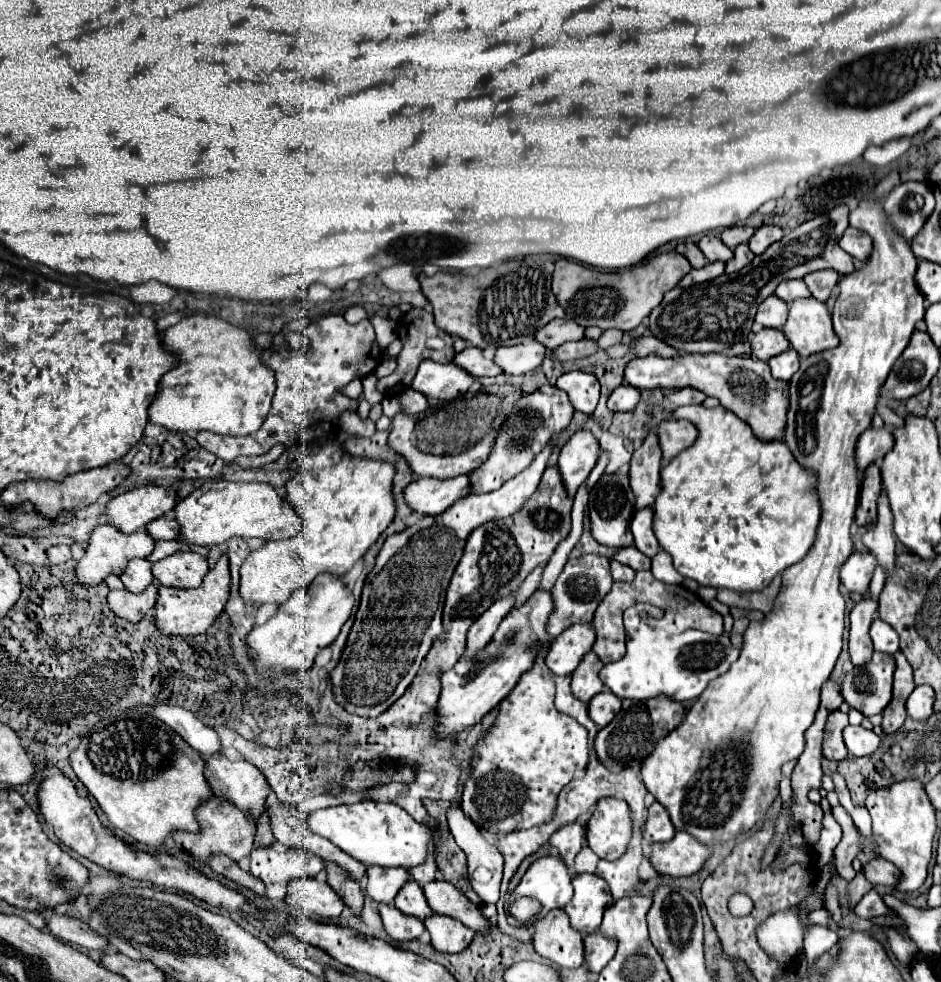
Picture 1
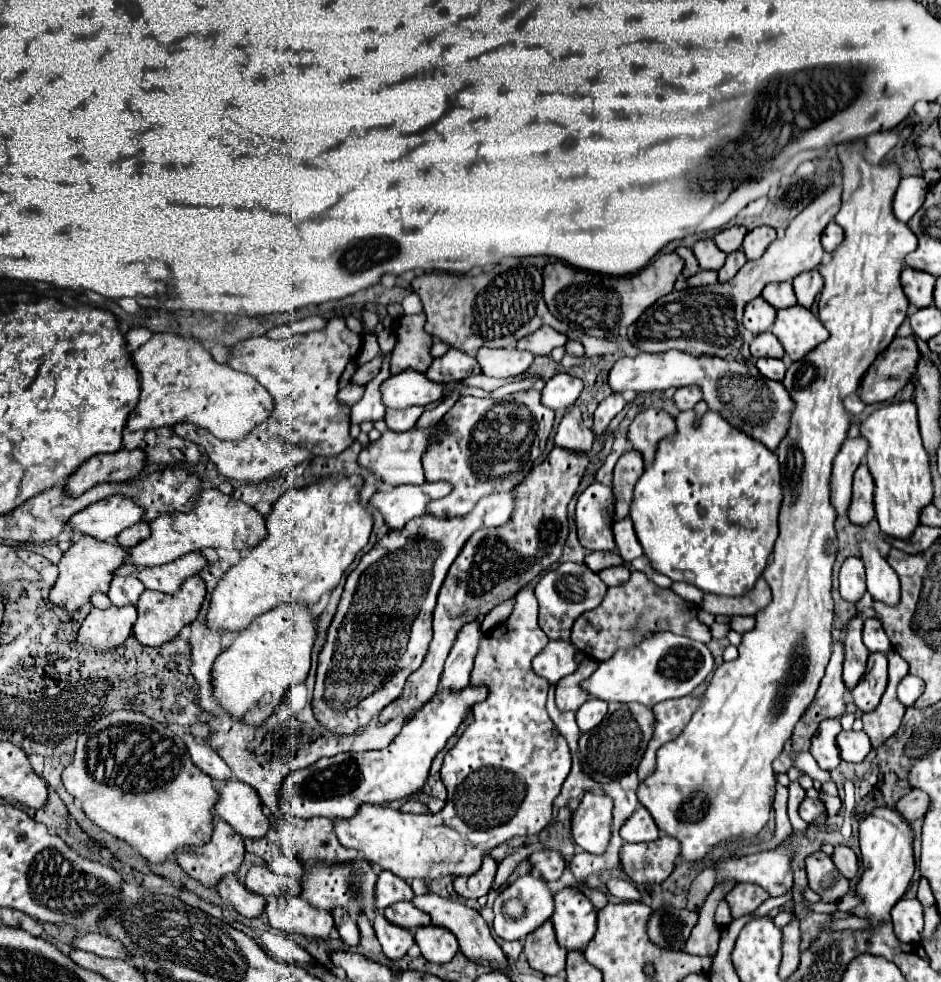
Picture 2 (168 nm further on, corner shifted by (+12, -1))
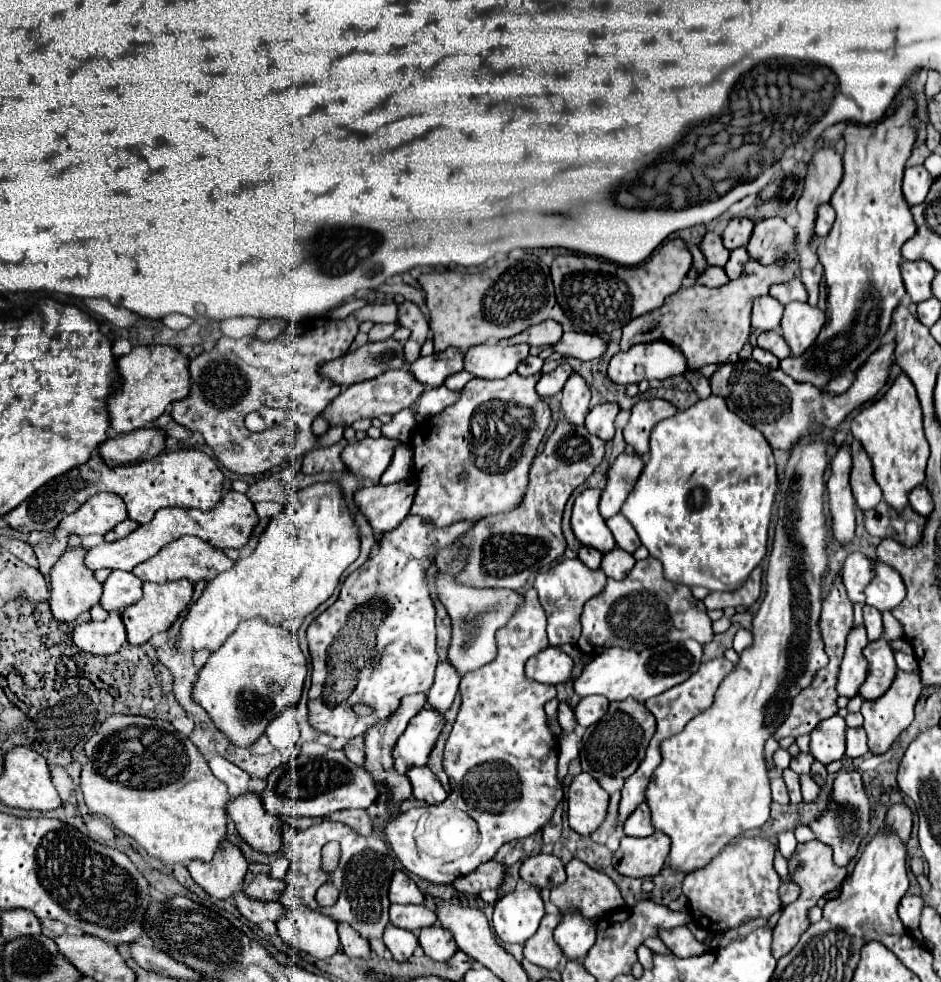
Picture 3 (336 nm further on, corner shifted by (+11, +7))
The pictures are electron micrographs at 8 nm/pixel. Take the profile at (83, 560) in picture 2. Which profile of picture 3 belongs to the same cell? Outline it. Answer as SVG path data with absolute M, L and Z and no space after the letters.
M75 546L75 548L65 550L65 554L55 562L55 566L51 570L51 590L49 590L51 596L49 596L49 606L51 606L53 616L57 620L61 620L61 622L75 620L81 612L89 610L101 598L103 584L95 578L93 570L85 568L85 562L83 562L85 552L87 552L85 546Z

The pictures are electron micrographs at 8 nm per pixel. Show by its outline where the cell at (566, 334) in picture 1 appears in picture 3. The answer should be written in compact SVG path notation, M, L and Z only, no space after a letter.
M545 320L533 328L527 328L525 332L509 338L509 344L521 344L527 342L529 346L553 346L561 340L563 328L555 320Z

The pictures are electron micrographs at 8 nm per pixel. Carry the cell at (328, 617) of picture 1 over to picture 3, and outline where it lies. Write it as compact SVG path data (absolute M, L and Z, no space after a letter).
M261 618L243 620L237 630L227 638L227 642L215 650L207 664L199 670L199 680L193 686L193 700L199 702L215 722L215 726L227 734L227 738L237 746L253 744L267 728L267 724L279 716L287 706L295 704L301 696L303 682L307 676L307 658L297 642L297 636L291 634L285 626L269 624Z

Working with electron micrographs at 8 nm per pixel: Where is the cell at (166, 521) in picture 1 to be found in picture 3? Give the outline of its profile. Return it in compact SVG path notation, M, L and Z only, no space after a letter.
M127 518L127 520L123 520L121 524L117 524L117 526L115 526L111 532L107 532L107 534L105 534L105 540L107 540L107 542L121 540L121 538L129 536L129 534L131 534L131 532L133 532L137 526L139 526L139 524L137 524L135 520L129 520L129 518Z

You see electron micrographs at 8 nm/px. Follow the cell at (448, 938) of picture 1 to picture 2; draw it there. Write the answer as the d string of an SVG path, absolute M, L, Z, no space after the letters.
M428 926L416 930L416 944L422 952L422 956L428 962L444 964L454 958L458 952L458 940L452 932L440 928L440 926Z

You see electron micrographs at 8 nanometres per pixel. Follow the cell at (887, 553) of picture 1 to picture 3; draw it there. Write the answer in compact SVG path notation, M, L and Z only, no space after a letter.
M875 564L875 576L865 588L867 604L877 610L893 610L905 598L905 584L897 570L887 564Z

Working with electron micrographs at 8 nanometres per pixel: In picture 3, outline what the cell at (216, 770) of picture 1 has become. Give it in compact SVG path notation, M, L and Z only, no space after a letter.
M245 792L245 796L229 800L225 810L227 816L235 822L239 836L255 850L277 852L283 846L281 818L269 816L255 792Z

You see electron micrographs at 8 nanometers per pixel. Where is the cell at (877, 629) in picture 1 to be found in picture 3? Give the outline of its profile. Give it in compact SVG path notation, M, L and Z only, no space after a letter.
M865 606L863 608L863 618L865 618L865 628L867 628L867 636L869 640L877 640L883 636L883 620L881 620L881 612L875 610L873 606Z

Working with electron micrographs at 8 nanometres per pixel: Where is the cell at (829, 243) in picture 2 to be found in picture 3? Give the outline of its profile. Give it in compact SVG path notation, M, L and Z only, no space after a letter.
M829 204L819 206L819 210L817 210L817 222L815 222L815 234L825 238L829 234L829 230L831 230L833 222L835 222L835 210Z

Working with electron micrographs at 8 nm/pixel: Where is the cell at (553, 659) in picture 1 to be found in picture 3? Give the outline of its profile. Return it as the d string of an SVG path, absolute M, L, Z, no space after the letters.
M549 646L527 660L525 674L527 678L543 684L561 684L569 680L571 668L573 668L571 656L567 656L561 648Z

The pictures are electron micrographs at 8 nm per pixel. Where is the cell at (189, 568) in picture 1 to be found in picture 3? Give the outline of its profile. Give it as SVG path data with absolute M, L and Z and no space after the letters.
M183 536L183 538L167 544L157 556L153 556L153 560L147 560L147 562L139 564L137 568L133 568L133 574L137 578L141 578L143 582L157 582L157 584L175 582L181 578L197 582L197 580L213 580L217 574L229 570L231 566L233 566L233 560L227 558L223 554L223 550L205 544L205 540L201 540L201 538Z

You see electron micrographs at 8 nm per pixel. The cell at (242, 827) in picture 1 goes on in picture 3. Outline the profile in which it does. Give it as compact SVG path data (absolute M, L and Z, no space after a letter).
M227 838L221 840L213 860L209 864L201 860L189 862L189 872L193 880L213 898L227 900L233 896L233 892L241 890L245 872L247 872L247 860L239 846L231 844Z

